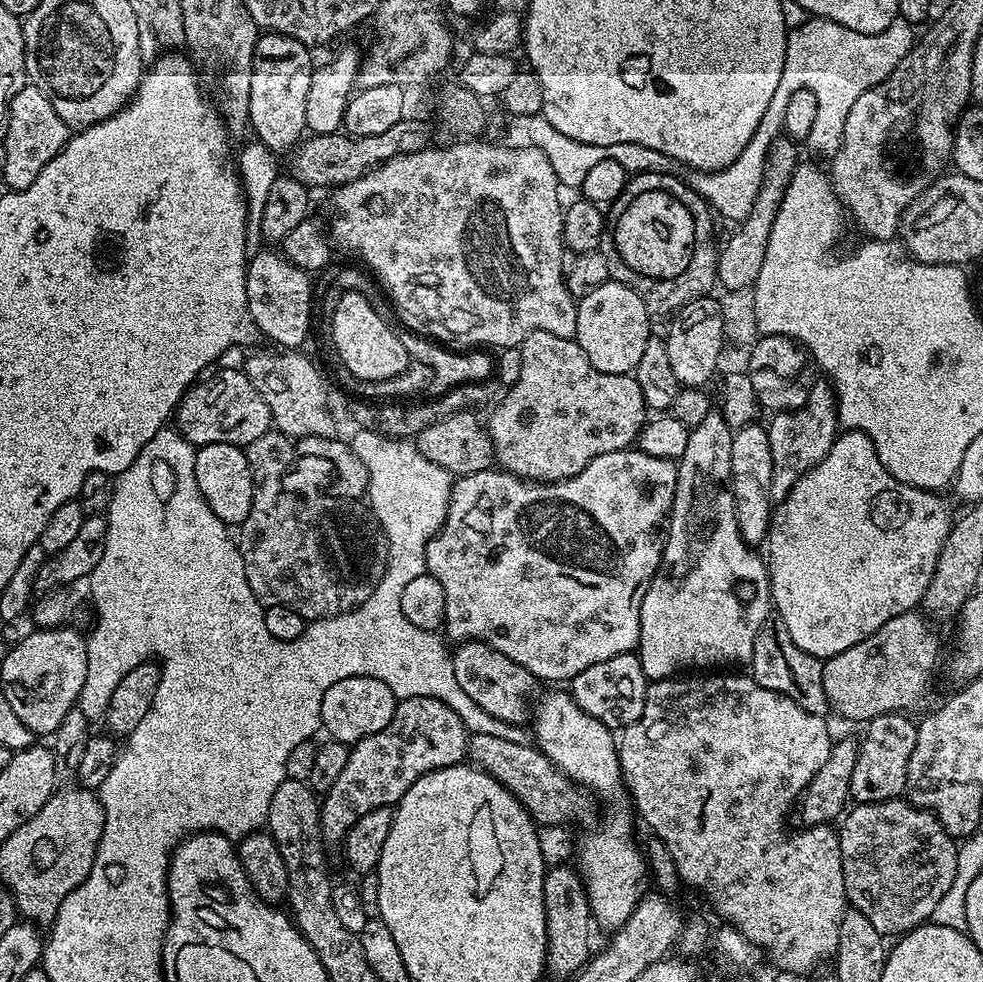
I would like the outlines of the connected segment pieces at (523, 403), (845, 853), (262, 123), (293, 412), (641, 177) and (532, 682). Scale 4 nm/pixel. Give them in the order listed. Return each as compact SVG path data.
M546 330L530 334L518 347L522 354L518 382L505 391L502 402L491 409L489 420L486 420L488 437L496 455L495 463L503 471L513 472L524 480L555 484L557 480L565 480L586 470L594 458L631 449L639 441L650 410L642 398L642 388L635 375L626 372L606 374L598 370L575 339L558 338L558 334L546 334Z
M904 798L859 804L851 808L843 815L838 826L843 882L849 905L865 914L874 928L886 938L897 937L927 923L939 899L954 882L958 847L955 839L937 822L932 812L918 808Z
M277 32L261 35L256 42L250 78L250 110L248 123L256 131L255 139L265 144L273 154L291 153L305 135L306 93L314 71L309 45Z
M272 350L276 352L253 351L245 359L243 372L254 382L254 390L262 394L266 406L270 406L270 414L275 431L291 438L293 441L302 438L333 438L337 435L336 420L328 409L328 392L324 389L324 376L312 365L308 356L303 356L300 350Z
M639 172L629 179L627 187L624 188L624 195L630 197L644 192L670 193L672 197L678 198L683 203L683 206L691 212L694 218L694 250L691 251L689 265L686 266L685 270L682 270L681 274L664 280L650 278L649 276L643 277L638 275L637 272L631 272L627 277L626 283L642 299L642 304L646 307L649 319L654 322L662 318L669 319L682 306L689 304L691 301L696 301L700 297L711 295L715 291L718 282L716 272L720 248L718 240L716 244L713 237L715 219L712 217L711 208L682 178L680 180L675 176L672 172Z
M480 640L457 643L452 652L452 661L454 674L458 677L462 690L467 696L474 698L474 702L478 702L478 706L482 706L486 714L494 714L494 718L507 724L524 726L529 723L530 701L537 695L538 687L538 681L530 674L530 670L518 666L510 658L506 658L506 654Z

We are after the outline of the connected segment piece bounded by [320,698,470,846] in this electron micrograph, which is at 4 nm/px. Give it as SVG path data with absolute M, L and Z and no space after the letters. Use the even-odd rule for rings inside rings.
M406 698L399 701L394 710L394 718L390 718L385 728L349 747L346 767L338 777L338 782L334 782L334 786L330 786L330 790L323 793L320 835L324 837L325 845L339 845L348 837L354 822L370 814L370 810L399 804L406 790L410 790L410 786L414 786L414 782L418 782L418 778L422 778L426 773L465 763L469 739L467 726L454 710L450 710L450 706L446 706L446 702L438 702L438 698Z

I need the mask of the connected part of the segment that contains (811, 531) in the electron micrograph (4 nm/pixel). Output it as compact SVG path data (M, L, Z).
M841 431L830 446L826 458L822 458L822 462L818 462L807 474L798 478L790 494L786 494L786 498L775 505L772 513L772 525L768 528L766 541L766 549L768 548L766 563L775 615L786 626L790 638L794 638L796 645L806 650L806 654L827 658L834 654L842 654L842 650L850 650L850 646L862 642L862 638L870 638L870 634L874 634L878 626L886 626L890 618L898 618L898 614L913 611L923 601L926 590L930 586L930 578L936 569L938 554L950 534L953 523L954 512L948 509L947 502L940 497L940 494L926 488L900 484L889 474L886 466L882 466L865 432Z

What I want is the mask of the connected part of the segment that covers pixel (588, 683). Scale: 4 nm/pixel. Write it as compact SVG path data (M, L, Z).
M635 651L623 652L614 654L614 658L606 658L606 662L586 666L582 674L570 681L570 695L582 710L586 710L586 714L590 714L590 718L598 718L598 722L613 730L623 730L642 718L649 683L639 655Z

